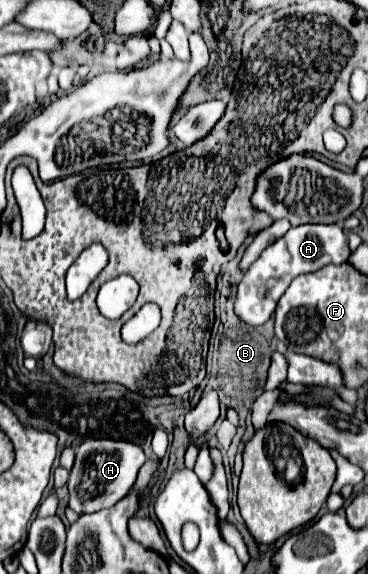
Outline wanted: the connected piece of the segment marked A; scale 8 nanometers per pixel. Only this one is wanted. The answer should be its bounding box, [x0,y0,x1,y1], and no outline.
[236,224,348,326]

